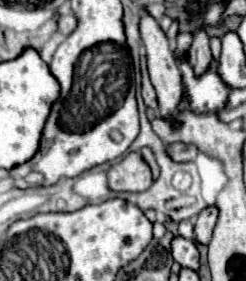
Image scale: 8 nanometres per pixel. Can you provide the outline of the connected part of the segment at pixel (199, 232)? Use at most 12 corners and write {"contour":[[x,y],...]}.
{"contour":[[216,208],[198,214],[194,236],[198,244],[208,244],[218,218]]}

